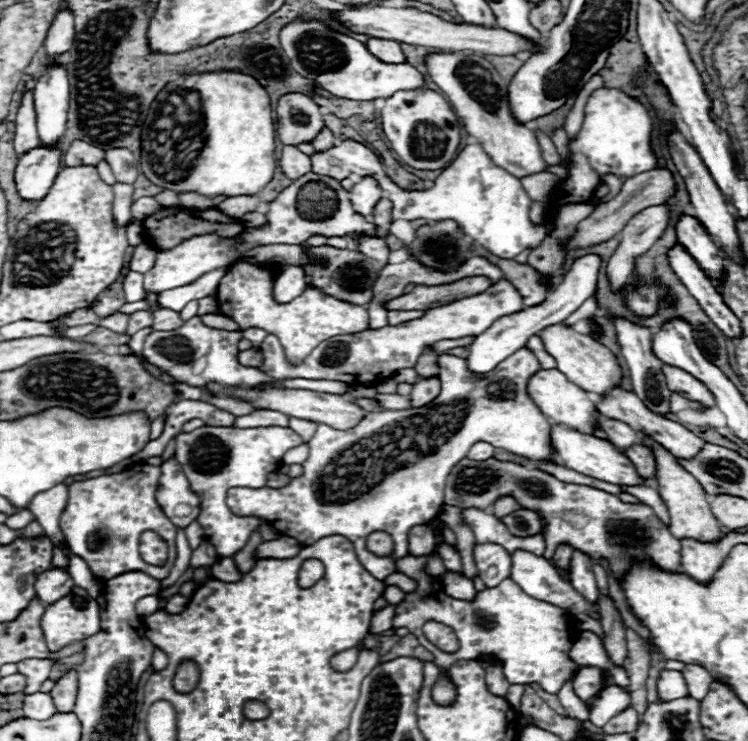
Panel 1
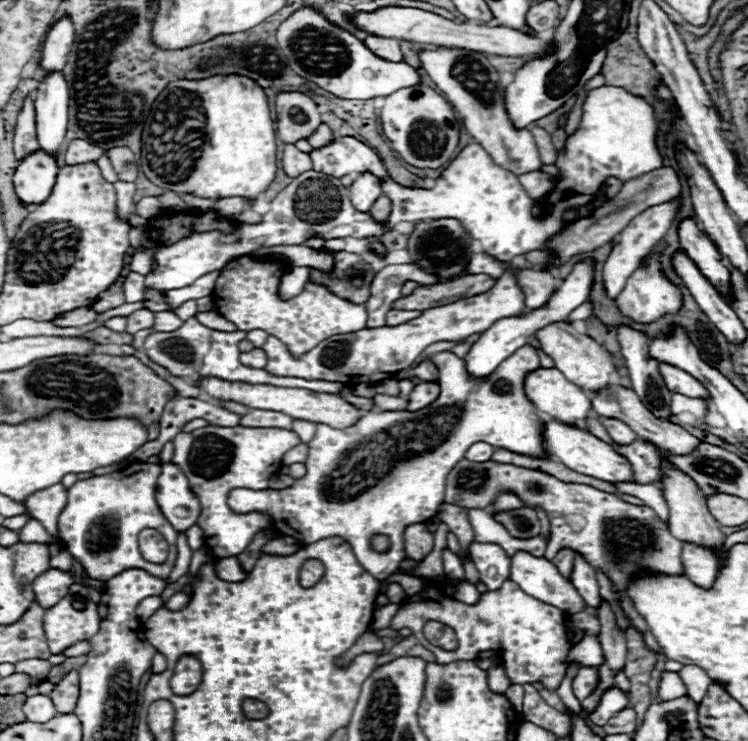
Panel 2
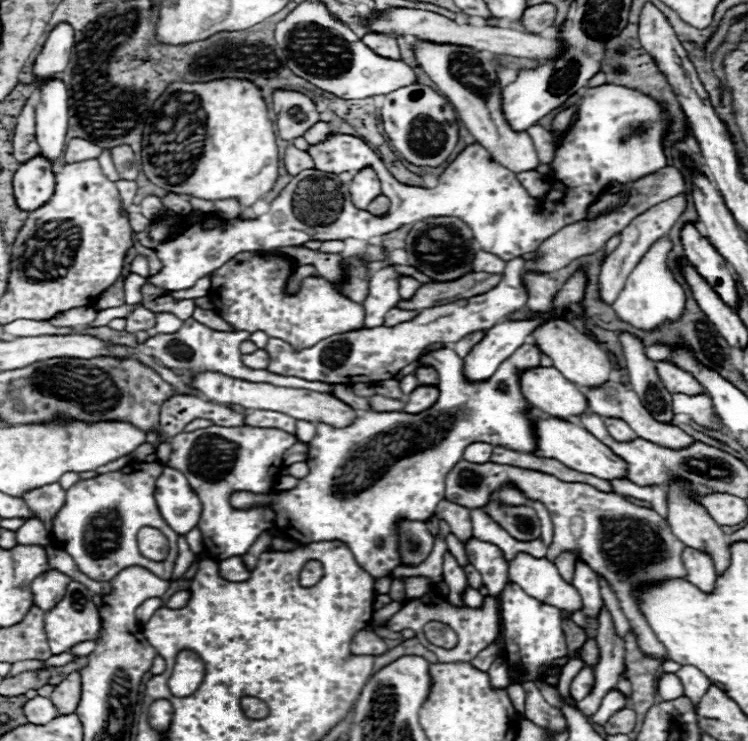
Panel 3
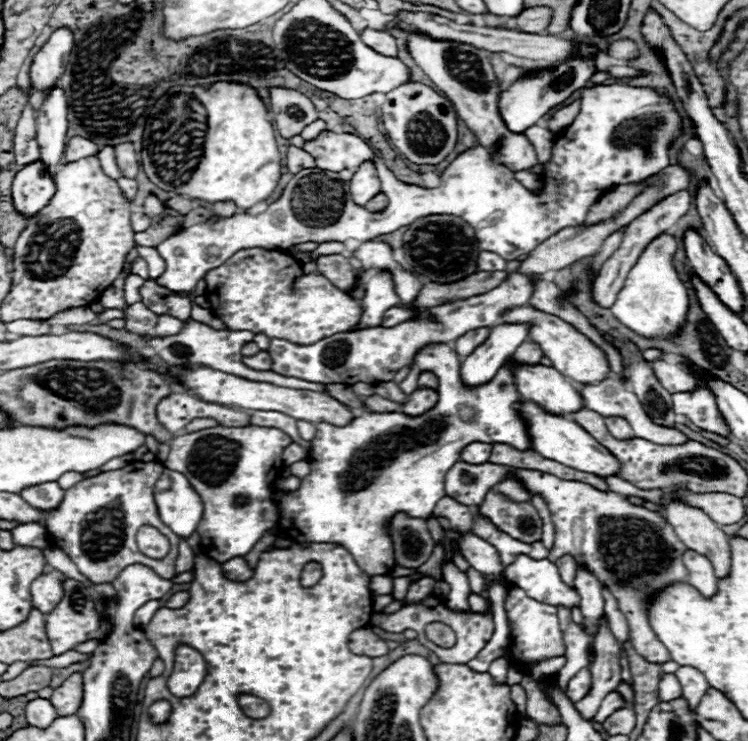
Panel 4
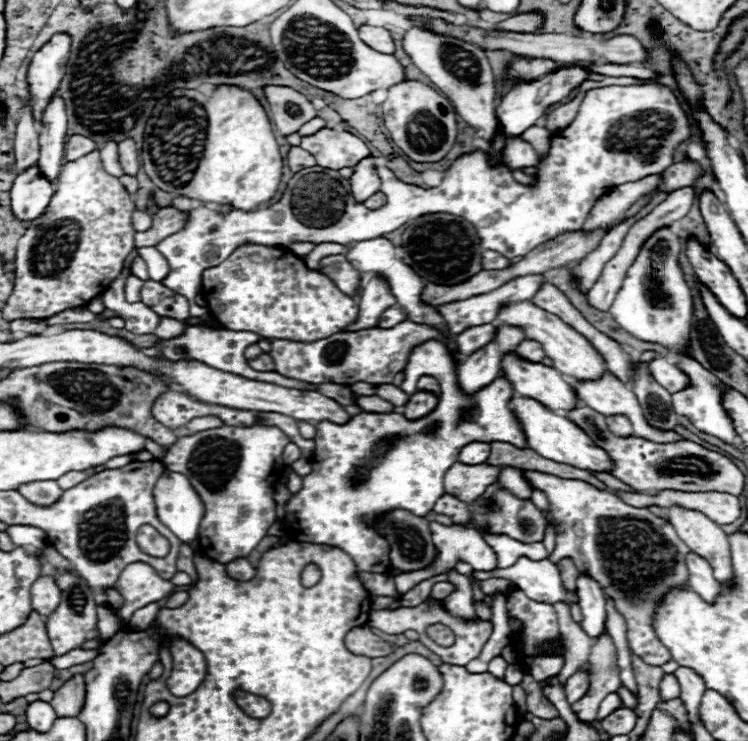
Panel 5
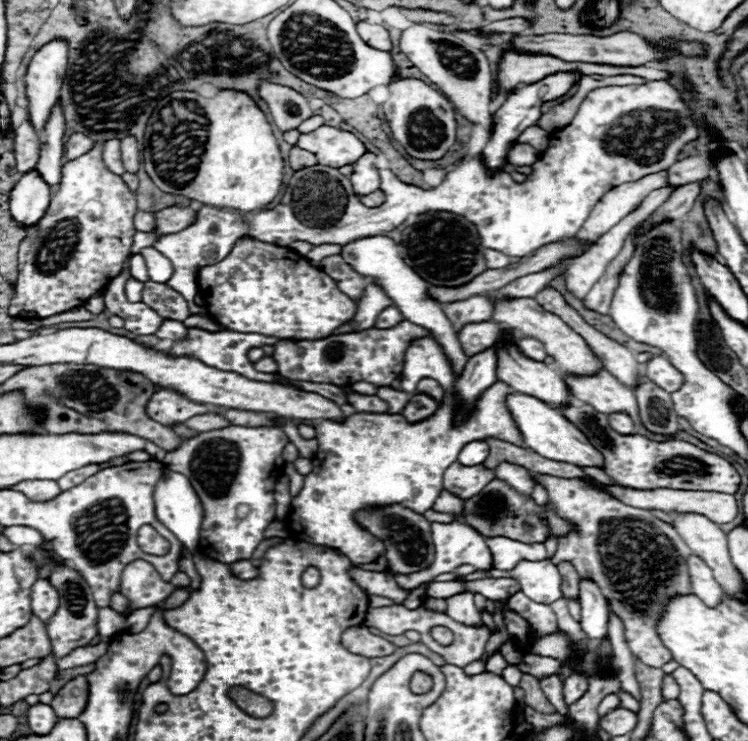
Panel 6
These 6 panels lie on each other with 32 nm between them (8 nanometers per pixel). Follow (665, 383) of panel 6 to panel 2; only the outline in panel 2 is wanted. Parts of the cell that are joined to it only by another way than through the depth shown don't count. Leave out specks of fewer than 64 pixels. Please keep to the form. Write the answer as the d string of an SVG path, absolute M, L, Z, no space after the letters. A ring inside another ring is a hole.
M662 364L660 366L660 374L664 376L664 382L666 382L666 388L670 392L676 392L676 394L684 394L688 398L708 398L708 390L694 378L690 376L688 372L672 366L672 364Z

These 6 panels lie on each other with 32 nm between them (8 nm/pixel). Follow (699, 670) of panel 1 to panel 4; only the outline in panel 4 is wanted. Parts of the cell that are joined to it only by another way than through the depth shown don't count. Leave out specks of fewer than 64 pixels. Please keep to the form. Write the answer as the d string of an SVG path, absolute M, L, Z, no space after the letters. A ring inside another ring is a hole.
M680 666L674 674L682 684L682 698L686 698L690 708L696 710L704 692L708 690L708 682L706 682L704 674L698 672L696 668L688 668L688 666Z

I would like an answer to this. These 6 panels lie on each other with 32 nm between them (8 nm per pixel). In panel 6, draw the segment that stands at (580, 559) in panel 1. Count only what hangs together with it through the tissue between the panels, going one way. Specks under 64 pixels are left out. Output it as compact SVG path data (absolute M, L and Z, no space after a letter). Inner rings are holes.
M580 580L580 596L578 602L582 606L582 630L592 640L602 640L608 636L608 602L600 594L600 588L592 580Z

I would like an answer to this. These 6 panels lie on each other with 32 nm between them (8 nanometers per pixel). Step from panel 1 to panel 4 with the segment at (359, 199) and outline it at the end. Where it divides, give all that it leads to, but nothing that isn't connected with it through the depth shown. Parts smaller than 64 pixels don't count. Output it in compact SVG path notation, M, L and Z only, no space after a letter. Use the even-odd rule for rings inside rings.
M366 162L358 168L354 178L350 180L350 194L352 194L352 200L358 206L366 206L366 202L370 198L380 194L380 180L378 180L376 170L374 170L372 164Z

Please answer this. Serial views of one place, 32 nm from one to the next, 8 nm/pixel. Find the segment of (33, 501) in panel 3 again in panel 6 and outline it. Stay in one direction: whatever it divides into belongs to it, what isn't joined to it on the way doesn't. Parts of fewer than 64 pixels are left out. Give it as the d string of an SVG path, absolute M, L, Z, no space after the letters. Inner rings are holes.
M28 480L28 482L20 482L20 484L9 489L18 490L24 496L28 496L30 500L36 500L36 502L54 500L60 494L60 488L54 480Z

